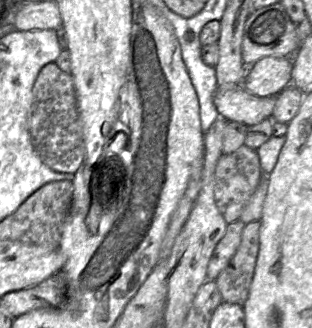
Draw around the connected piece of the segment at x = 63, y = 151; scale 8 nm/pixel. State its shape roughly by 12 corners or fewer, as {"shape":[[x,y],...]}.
{"shape":[[41,68],[28,112],[32,146],[75,174],[85,145],[74,80]]}

